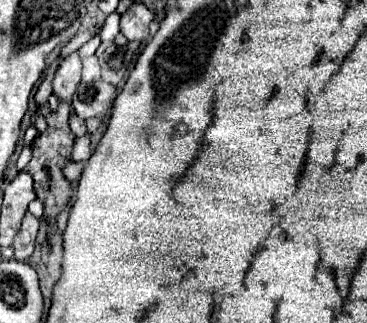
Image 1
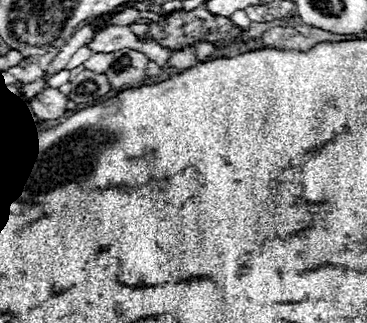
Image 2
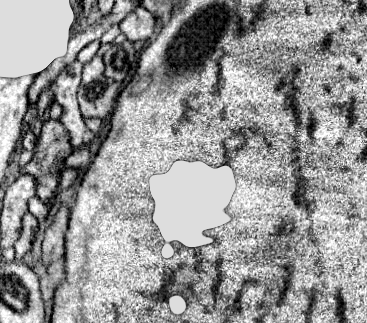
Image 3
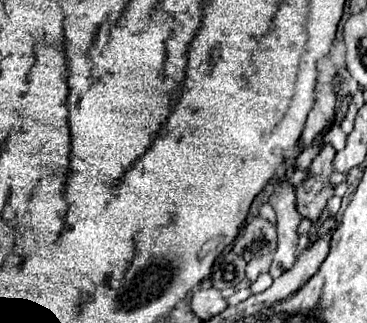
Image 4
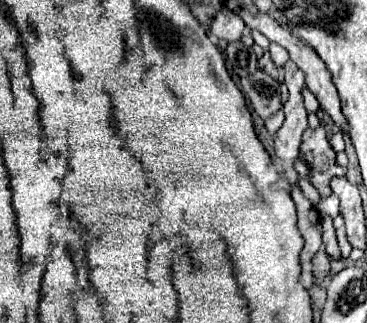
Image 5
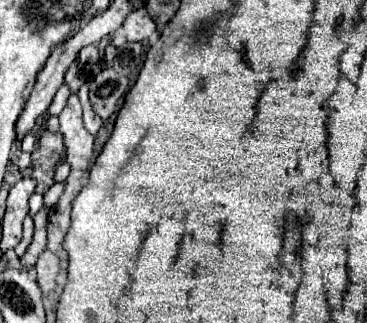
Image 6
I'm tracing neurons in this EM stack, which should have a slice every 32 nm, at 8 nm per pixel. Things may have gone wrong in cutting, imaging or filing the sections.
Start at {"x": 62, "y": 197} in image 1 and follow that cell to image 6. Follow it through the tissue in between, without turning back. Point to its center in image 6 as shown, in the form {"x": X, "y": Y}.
{"x": 51, "y": 154}

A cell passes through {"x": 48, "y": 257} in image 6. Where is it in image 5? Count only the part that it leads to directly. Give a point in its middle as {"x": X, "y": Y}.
{"x": 320, "y": 265}

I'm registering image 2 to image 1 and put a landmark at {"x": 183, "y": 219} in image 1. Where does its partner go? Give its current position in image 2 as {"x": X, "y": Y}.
{"x": 240, "y": 166}

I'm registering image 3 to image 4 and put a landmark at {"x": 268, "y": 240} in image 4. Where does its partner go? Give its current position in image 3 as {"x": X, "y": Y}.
{"x": 88, "y": 97}

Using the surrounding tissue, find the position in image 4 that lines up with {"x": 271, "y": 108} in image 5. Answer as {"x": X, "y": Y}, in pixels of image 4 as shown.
{"x": 263, "y": 228}

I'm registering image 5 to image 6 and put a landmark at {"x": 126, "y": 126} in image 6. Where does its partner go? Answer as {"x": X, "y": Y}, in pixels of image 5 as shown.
{"x": 240, "y": 126}

